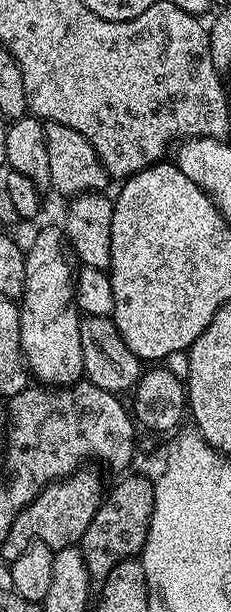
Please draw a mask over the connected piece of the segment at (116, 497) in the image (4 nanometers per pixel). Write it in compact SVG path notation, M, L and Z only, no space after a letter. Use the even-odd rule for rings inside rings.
M146 475L127 476L124 480L117 481L112 488L110 485L81 541L85 570L91 575L92 581L102 582L109 570L117 566L117 562L138 557L142 553L152 514L153 486L147 481Z

